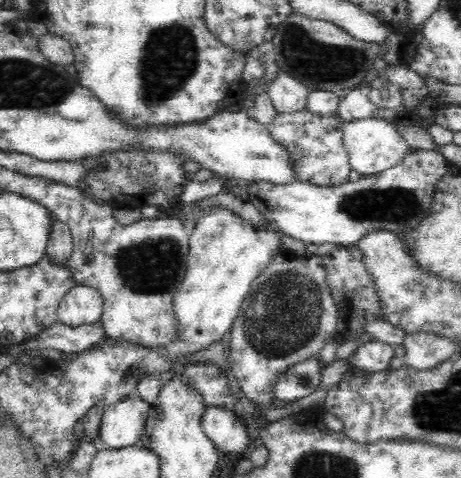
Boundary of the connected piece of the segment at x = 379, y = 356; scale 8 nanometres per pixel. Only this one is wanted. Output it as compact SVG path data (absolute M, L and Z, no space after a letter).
M374 340L359 346L353 355L351 365L355 369L367 372L384 372L390 368L393 357L394 350L391 344Z

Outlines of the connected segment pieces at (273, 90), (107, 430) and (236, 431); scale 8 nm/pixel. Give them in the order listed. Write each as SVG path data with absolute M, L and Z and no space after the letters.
M280 68L266 86L266 91L278 113L293 113L306 109L308 89L302 81L296 80L296 77L291 77Z
M136 396L135 399L124 398L118 404L105 407L100 422L100 446L117 449L139 444L150 406Z
M207 406L202 424L204 433L214 441L216 448L232 457L242 456L250 446L250 428L227 410Z

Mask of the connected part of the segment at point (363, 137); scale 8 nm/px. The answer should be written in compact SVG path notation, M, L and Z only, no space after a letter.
M361 118L344 124L344 147L352 170L361 175L375 175L398 164L408 154L410 146L389 119Z

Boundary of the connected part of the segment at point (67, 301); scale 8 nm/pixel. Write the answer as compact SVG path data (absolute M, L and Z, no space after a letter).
M77 284L57 306L57 322L76 328L82 323L98 323L102 296L98 290Z

